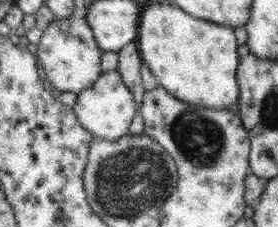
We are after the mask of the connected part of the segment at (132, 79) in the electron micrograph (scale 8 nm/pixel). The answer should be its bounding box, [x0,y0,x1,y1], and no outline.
[117,41,146,108]

